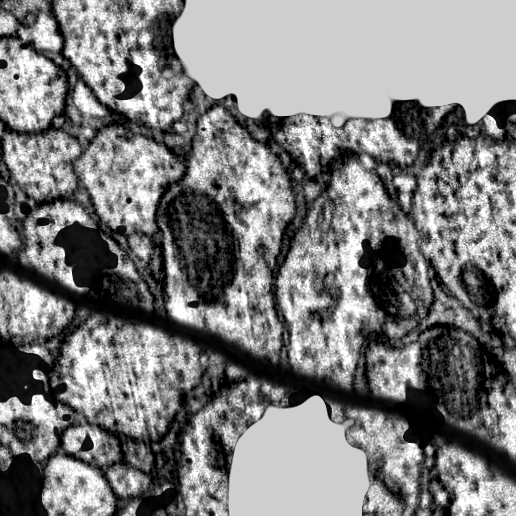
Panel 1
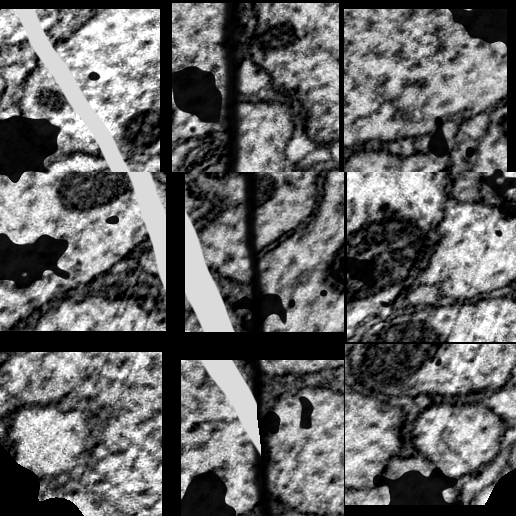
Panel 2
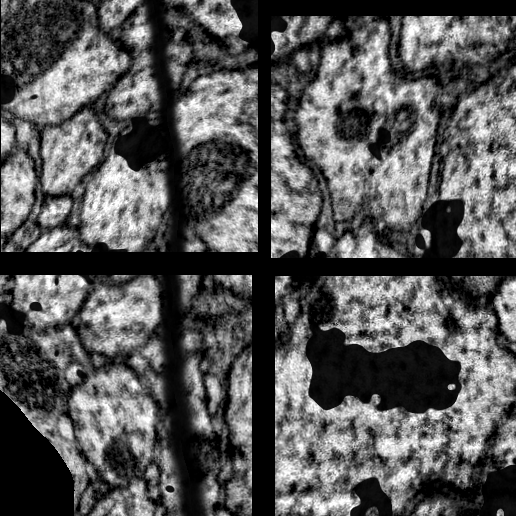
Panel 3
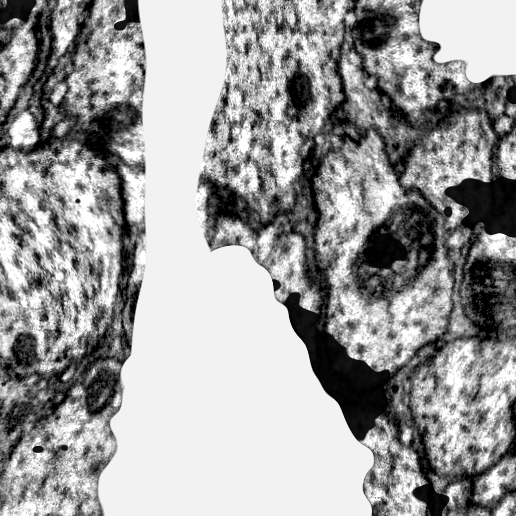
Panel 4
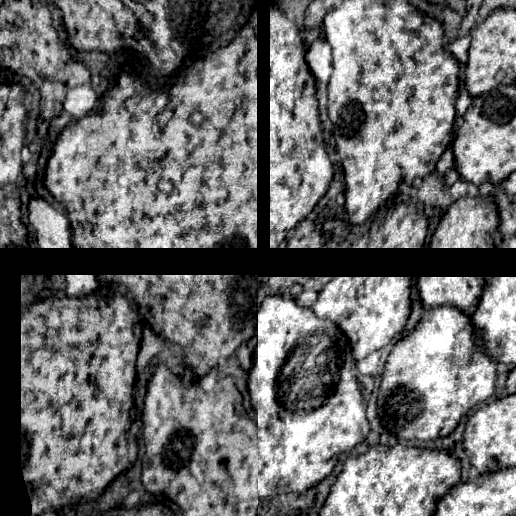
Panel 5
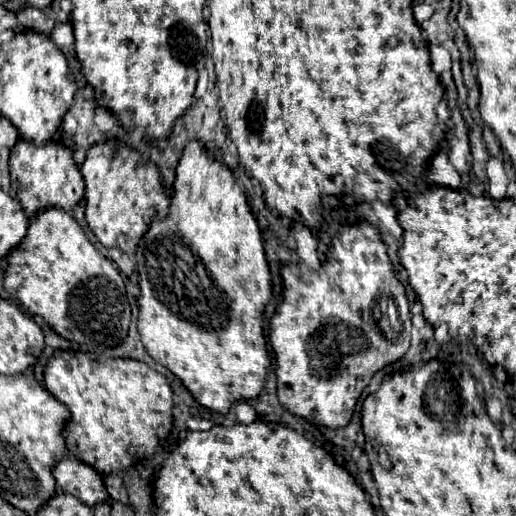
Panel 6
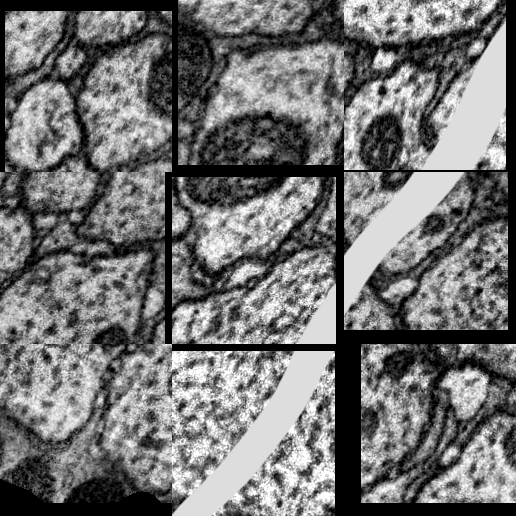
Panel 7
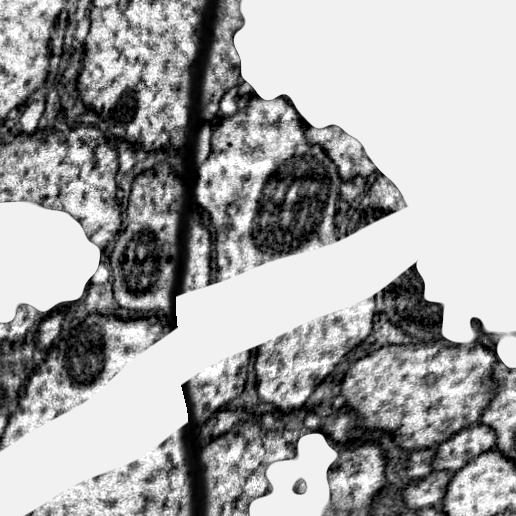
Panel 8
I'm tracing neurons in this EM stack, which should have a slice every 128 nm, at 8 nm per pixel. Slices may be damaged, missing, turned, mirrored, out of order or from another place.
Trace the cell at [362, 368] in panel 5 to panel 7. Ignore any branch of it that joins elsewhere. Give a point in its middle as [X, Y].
[182, 128]

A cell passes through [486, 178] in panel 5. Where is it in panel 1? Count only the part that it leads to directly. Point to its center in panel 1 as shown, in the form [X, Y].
[22, 89]

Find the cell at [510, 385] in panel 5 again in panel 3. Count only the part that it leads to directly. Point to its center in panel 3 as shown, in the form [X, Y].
[54, 213]

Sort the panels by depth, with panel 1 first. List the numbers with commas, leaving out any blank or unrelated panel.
1, 2, 8, 6, 4, 7, 3, 5

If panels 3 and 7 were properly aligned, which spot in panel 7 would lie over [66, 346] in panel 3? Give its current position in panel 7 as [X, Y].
[18, 172]

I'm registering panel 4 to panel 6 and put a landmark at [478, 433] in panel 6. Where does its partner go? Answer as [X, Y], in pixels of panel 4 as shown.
[73, 404]

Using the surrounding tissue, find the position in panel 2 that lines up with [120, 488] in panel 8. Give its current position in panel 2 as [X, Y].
[16, 230]

